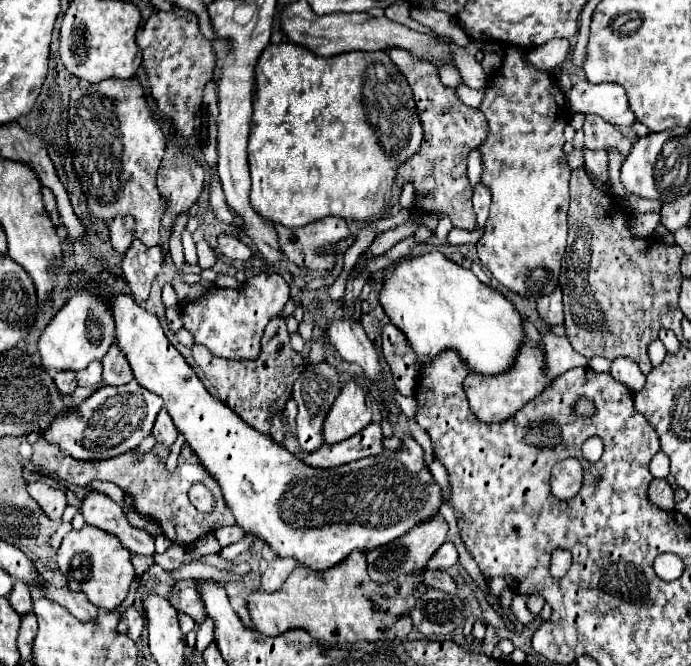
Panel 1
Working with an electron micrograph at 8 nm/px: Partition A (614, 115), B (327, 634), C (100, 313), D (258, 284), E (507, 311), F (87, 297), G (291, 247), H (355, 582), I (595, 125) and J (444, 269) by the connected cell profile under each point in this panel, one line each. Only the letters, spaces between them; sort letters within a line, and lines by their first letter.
A
B H
C F
D
E J
G
I

